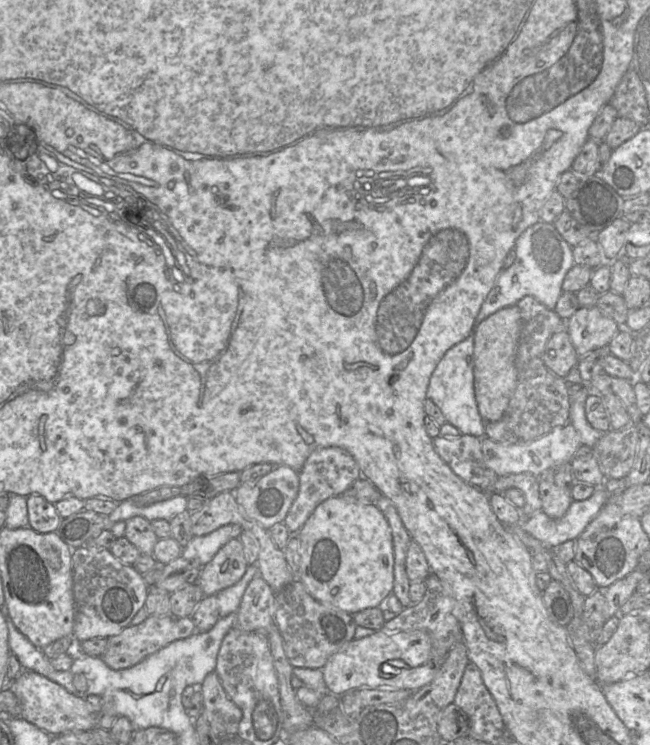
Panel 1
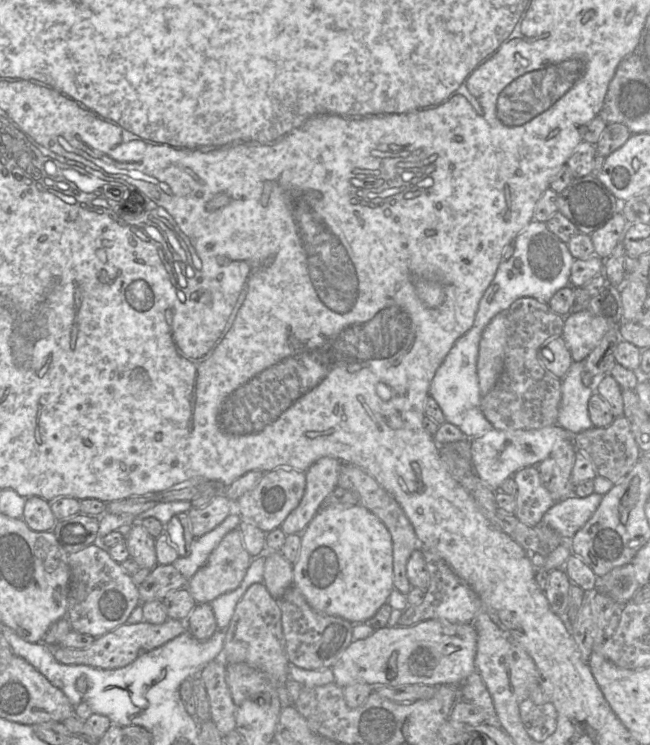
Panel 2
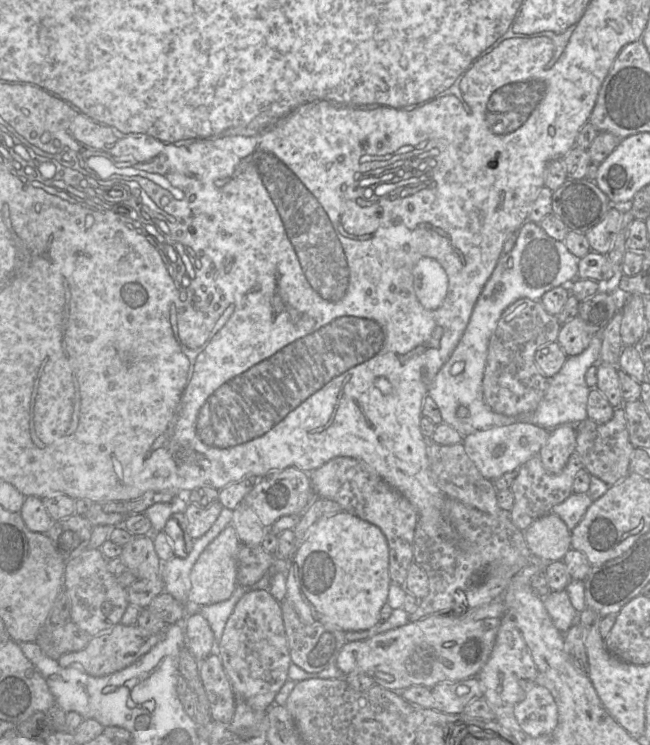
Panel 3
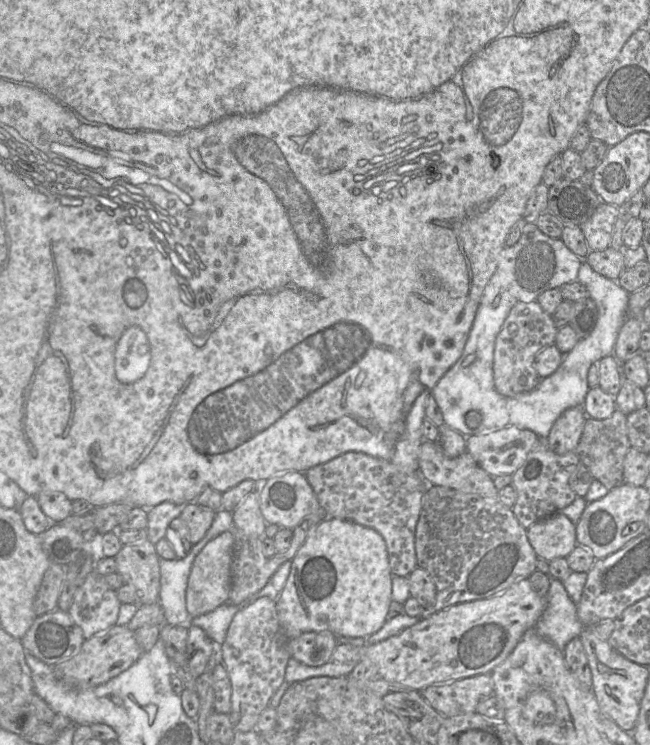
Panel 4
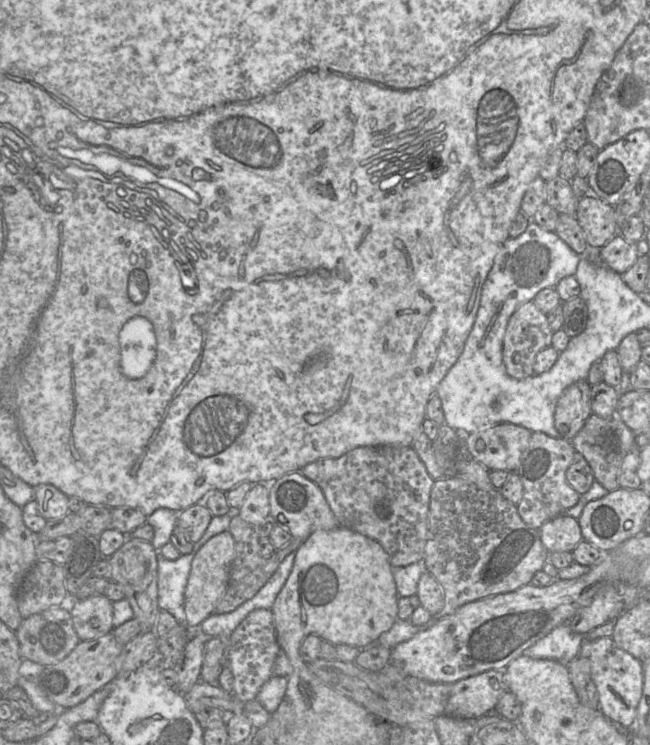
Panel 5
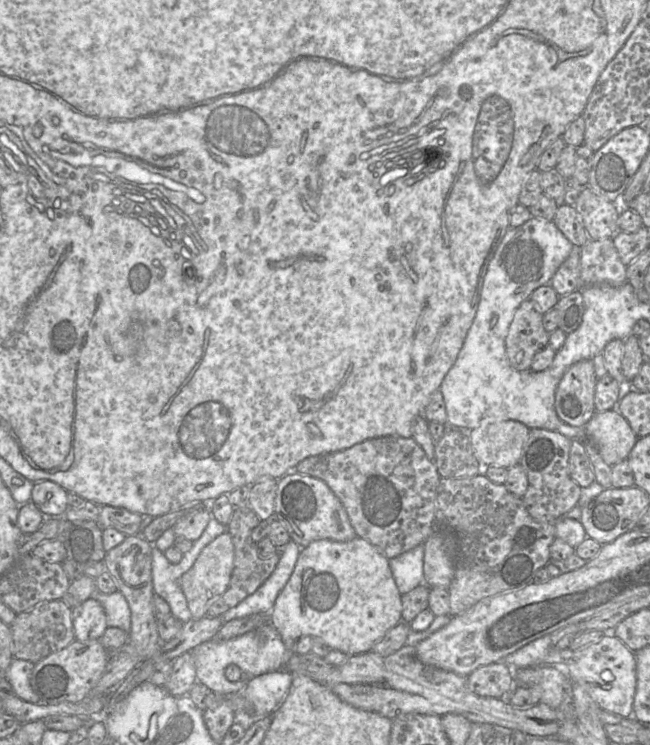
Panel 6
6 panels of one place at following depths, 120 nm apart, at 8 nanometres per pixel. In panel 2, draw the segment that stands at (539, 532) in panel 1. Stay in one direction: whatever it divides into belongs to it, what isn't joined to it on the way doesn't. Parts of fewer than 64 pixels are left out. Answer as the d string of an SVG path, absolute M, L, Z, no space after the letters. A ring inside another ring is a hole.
M593 492L587 497L575 494L558 501L543 516L540 524L556 530L563 540L570 541L599 507L603 496Z

